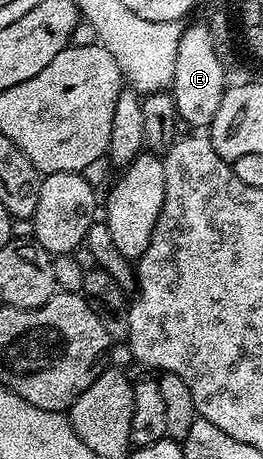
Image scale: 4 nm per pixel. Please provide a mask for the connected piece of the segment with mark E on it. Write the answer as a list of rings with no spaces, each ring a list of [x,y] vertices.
[[[205,22],[185,26],[178,45],[170,92],[175,99],[177,118],[202,129],[211,126],[214,115],[228,86],[226,67],[220,61],[213,43],[210,26]]]

